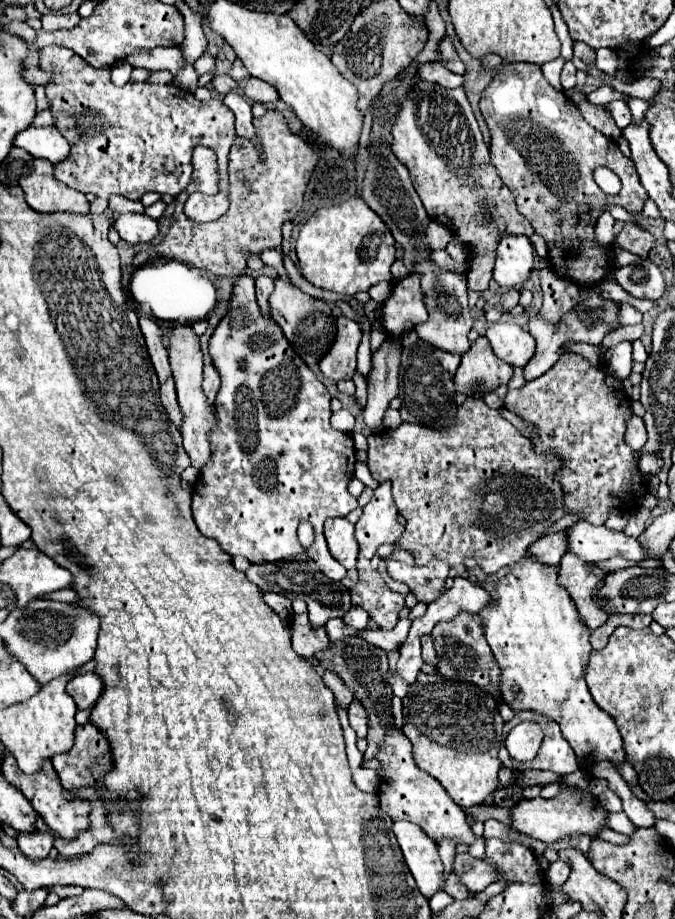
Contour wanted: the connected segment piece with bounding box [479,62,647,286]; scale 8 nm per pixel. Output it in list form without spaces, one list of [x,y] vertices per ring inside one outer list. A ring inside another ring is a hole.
[[[515,62],[507,64],[499,74],[493,78],[493,82],[485,88],[481,96],[481,114],[491,130],[491,164],[495,166],[499,178],[515,192],[515,202],[519,212],[531,220],[537,234],[541,234],[549,248],[549,260],[551,268],[559,278],[567,276],[575,280],[577,284],[597,284],[601,282],[609,270],[613,268],[613,254],[609,246],[597,246],[593,242],[593,228],[597,224],[597,218],[605,204],[619,204],[629,212],[641,212],[643,202],[647,200],[647,192],[639,182],[637,170],[633,168],[633,162],[625,158],[617,146],[615,140],[603,136],[599,130],[589,126],[577,112],[575,104],[571,100],[565,100],[567,96],[545,80],[541,68],[537,64],[525,64]],[[597,166],[607,166],[613,172],[617,172],[623,188],[619,194],[609,196],[599,190],[599,186],[593,180],[593,170]]]

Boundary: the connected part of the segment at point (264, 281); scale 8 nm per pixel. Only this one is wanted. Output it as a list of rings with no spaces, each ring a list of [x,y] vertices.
[[[257,276],[255,278],[255,288],[257,288],[257,300],[259,300],[259,306],[261,310],[267,310],[269,308],[269,296],[275,288],[275,280],[269,278],[269,276]]]

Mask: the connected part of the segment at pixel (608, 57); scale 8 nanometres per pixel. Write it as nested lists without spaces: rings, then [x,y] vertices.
[[[608,48],[596,50],[595,62],[599,70],[610,76],[614,76],[620,70],[616,52]]]

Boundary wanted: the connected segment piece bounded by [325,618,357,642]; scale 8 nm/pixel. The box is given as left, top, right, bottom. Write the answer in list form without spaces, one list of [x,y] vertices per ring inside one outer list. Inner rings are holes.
[[[341,618],[329,620],[329,624],[325,624],[325,628],[327,628],[327,634],[329,634],[331,642],[339,642],[339,640],[343,640],[343,638],[347,638],[347,636],[357,636],[357,630],[345,626]]]

